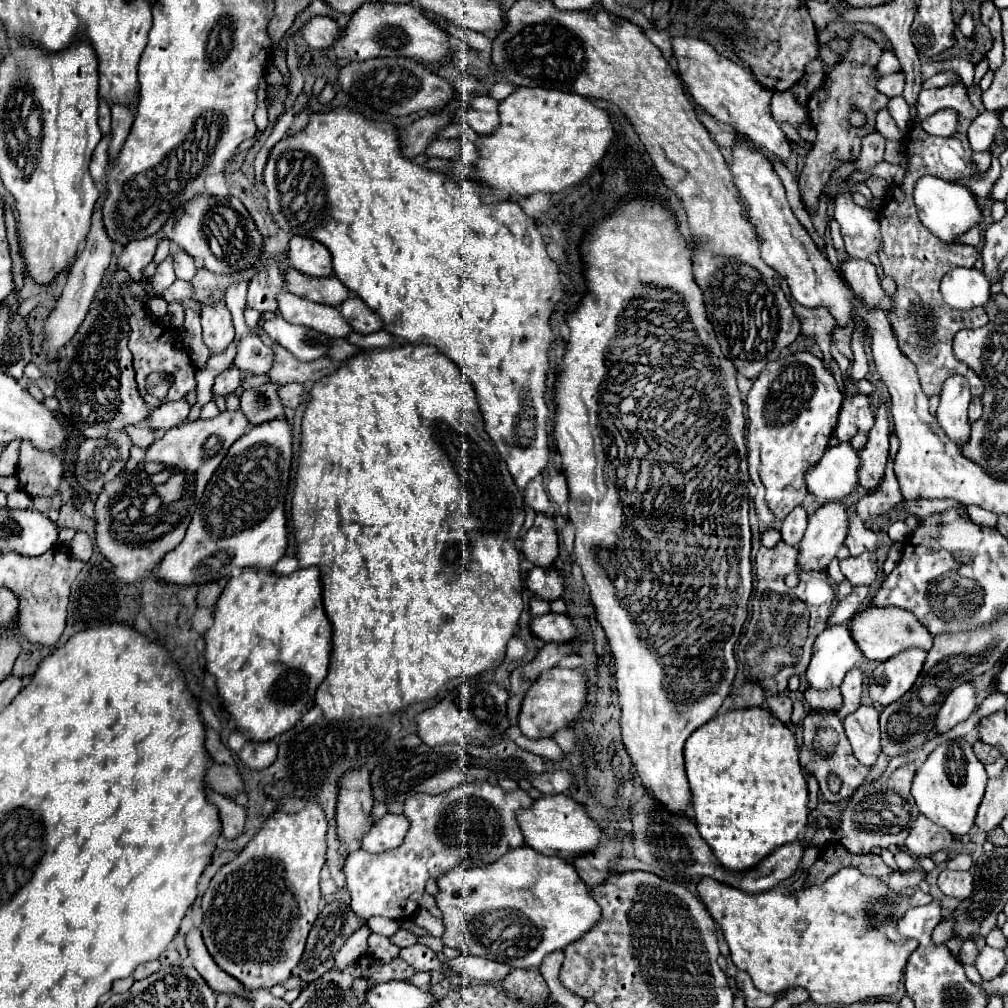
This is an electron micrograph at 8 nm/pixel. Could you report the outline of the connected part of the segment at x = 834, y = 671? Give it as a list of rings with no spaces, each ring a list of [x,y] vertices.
[[[828,625],[814,643],[806,679],[816,689],[840,687],[844,675],[860,661],[862,655],[850,637],[848,625]]]

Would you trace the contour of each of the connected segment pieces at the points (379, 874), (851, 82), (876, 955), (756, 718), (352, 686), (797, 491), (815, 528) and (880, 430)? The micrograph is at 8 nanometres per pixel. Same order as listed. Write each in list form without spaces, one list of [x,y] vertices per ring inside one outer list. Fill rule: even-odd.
[[[488,781],[460,783],[440,795],[414,795],[406,799],[404,815],[410,821],[410,829],[404,843],[378,855],[354,851],[344,861],[352,911],[362,919],[370,919],[372,915],[396,921],[412,917],[420,907],[428,877],[438,879],[458,863],[466,867],[484,867],[500,859],[506,851],[522,847],[524,839],[516,827],[516,811],[530,805],[532,797],[526,791],[504,791]]]
[[[854,35],[848,47],[848,53],[844,55],[844,61],[840,61],[826,77],[820,89],[816,89],[810,99],[808,99],[808,115],[812,125],[816,127],[816,141],[812,143],[812,149],[808,151],[806,157],[806,165],[798,177],[800,183],[800,193],[802,193],[802,201],[804,207],[814,213],[818,209],[818,199],[822,195],[822,189],[826,185],[826,181],[830,179],[832,171],[838,169],[842,163],[848,161],[856,161],[860,157],[860,141],[862,137],[866,137],[868,133],[872,133],[874,127],[874,117],[876,113],[886,107],[888,97],[876,91],[876,81],[878,75],[874,73],[874,65],[878,63],[882,55],[882,49],[862,37],[862,35]],[[852,109],[860,109],[866,115],[866,125],[856,129],[848,123],[848,115]]]
[[[844,867],[834,877],[830,877],[824,885],[810,889],[786,889],[774,887],[770,891],[750,895],[740,889],[734,889],[726,883],[720,883],[712,877],[702,877],[698,883],[698,893],[714,921],[722,927],[724,939],[730,947],[732,963],[746,971],[754,987],[768,995],[784,993],[790,987],[804,987],[810,993],[810,999],[818,1005],[830,1003],[856,1003],[870,997],[890,997],[898,991],[902,971],[910,953],[918,947],[914,939],[904,939],[896,931],[896,923],[904,917],[910,905],[928,905],[932,901],[930,895],[918,891],[914,899],[902,899],[900,903],[892,903],[892,915],[886,919],[878,919],[876,915],[866,913],[868,907],[878,911],[880,905],[890,905],[886,895],[890,893],[888,885],[878,877],[868,877],[856,867]],[[804,923],[798,931],[796,925]]]
[[[766,707],[736,709],[736,711],[728,711],[728,713],[716,715],[714,719],[710,719],[706,725],[698,727],[688,737],[688,741],[684,745],[684,761],[686,761],[686,775],[688,775],[688,781],[690,781],[690,789],[692,789],[692,807],[694,807],[694,813],[696,813],[696,827],[700,831],[700,835],[704,837],[704,841],[712,847],[716,859],[724,867],[728,867],[730,871],[748,871],[748,869],[756,867],[764,857],[768,857],[778,847],[796,841],[798,835],[806,829],[806,825],[808,825],[808,787],[806,787],[806,779],[804,779],[800,761],[798,761],[796,737],[784,723],[772,719],[772,713]]]
[[[404,343],[404,345],[394,345],[394,347],[376,347],[376,349],[364,349],[352,357],[348,357],[348,361],[332,375],[322,377],[314,383],[314,387],[310,389],[310,401],[306,405],[304,417],[302,417],[302,441],[300,441],[300,455],[298,455],[298,469],[296,469],[296,487],[294,487],[294,495],[292,495],[292,509],[290,509],[290,525],[296,537],[296,559],[298,565],[316,565],[320,569],[320,579],[322,579],[322,597],[324,597],[324,611],[332,623],[332,653],[330,653],[330,667],[328,667],[328,675],[322,681],[322,685],[316,691],[316,705],[322,707],[324,717],[326,719],[360,719],[360,717],[374,717],[374,715],[382,715],[386,711],[400,711],[406,705],[412,705],[416,701],[424,701],[436,695],[436,691],[454,677],[462,677],[462,675],[478,675],[482,671],[488,671],[494,667],[496,661],[504,659],[504,651],[506,651],[506,643],[510,641],[510,637],[514,635],[514,629],[518,625],[518,617],[522,613],[522,597],[520,597],[520,561],[522,555],[516,549],[516,541],[518,541],[518,533],[522,529],[524,523],[524,511],[520,511],[522,507],[522,493],[520,489],[514,487],[514,481],[508,473],[506,463],[500,459],[500,455],[494,455],[494,443],[490,441],[490,437],[484,431],[484,421],[482,415],[476,407],[476,393],[474,389],[462,379],[456,363],[452,363],[452,359],[448,359],[446,355],[440,355],[440,351],[436,351],[432,345],[420,345],[420,343]],[[472,549],[482,549],[482,557],[474,557],[472,559]]]
[[[808,351],[768,363],[754,381],[746,397],[748,469],[756,469],[766,489],[766,505],[776,521],[784,521],[784,517],[808,495],[804,473],[824,455],[842,401],[844,395],[838,391],[824,361]]]
[[[828,503],[812,513],[798,547],[800,571],[826,571],[848,533],[848,509],[844,503]]]
[[[882,405],[876,411],[876,423],[872,431],[868,433],[868,443],[860,451],[862,467],[860,467],[860,485],[868,491],[874,491],[872,481],[876,485],[884,479],[886,463],[888,463],[888,449],[890,449],[890,421],[888,421],[888,409]]]

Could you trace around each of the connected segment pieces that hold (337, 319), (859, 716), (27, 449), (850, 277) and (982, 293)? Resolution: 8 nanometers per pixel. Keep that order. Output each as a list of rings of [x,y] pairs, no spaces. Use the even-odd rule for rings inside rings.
[[[280,291],[276,295],[276,301],[278,301],[278,309],[280,309],[282,317],[288,323],[304,325],[318,333],[330,335],[330,337],[346,337],[352,333],[352,329],[342,319],[342,315],[336,307],[312,303],[308,299],[300,299],[298,295],[292,295],[288,291]]]
[[[860,705],[844,719],[844,731],[852,745],[854,757],[862,765],[874,765],[880,755],[878,711],[874,707]]]
[[[24,439],[20,447],[18,479],[30,497],[50,497],[58,491],[58,485],[64,479],[62,461],[58,455],[40,451],[28,439]]]
[[[848,259],[842,265],[842,271],[844,271],[844,277],[846,277],[850,289],[866,303],[866,307],[882,309],[884,313],[892,311],[894,301],[880,287],[880,277],[876,273],[876,267],[870,261]]]
[[[952,269],[942,279],[942,297],[950,307],[982,307],[990,299],[990,281],[978,269]]]

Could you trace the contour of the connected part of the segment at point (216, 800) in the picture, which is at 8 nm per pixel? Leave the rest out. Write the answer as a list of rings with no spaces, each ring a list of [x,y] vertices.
[[[208,789],[206,793],[208,801],[218,807],[220,821],[222,821],[222,835],[226,839],[236,839],[244,831],[244,821],[246,821],[246,809],[236,805],[232,799]]]

